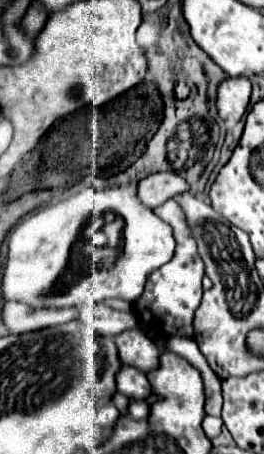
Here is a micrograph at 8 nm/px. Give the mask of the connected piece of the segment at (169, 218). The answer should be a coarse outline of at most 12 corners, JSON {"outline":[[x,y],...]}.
{"outline":[[179,202],[155,214],[173,228],[169,264],[135,304],[143,326],[193,336],[205,266]]}

